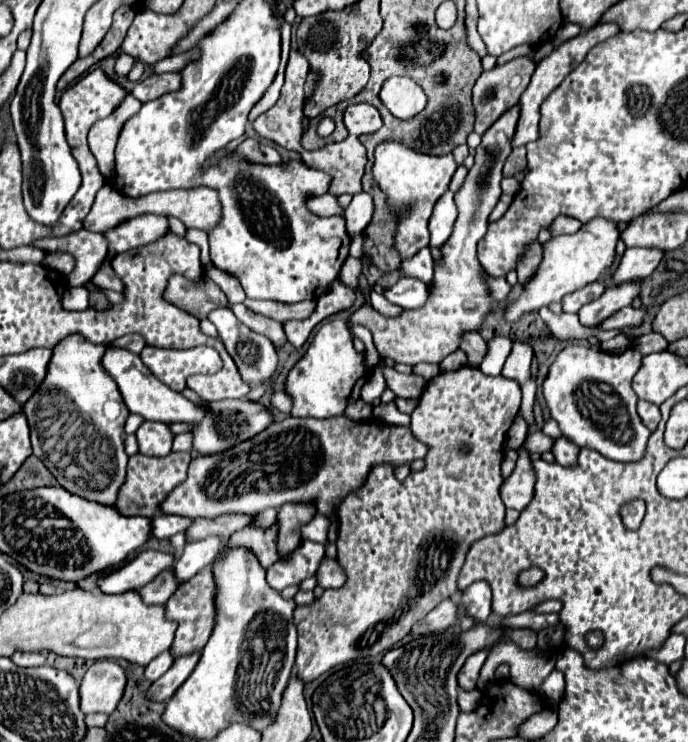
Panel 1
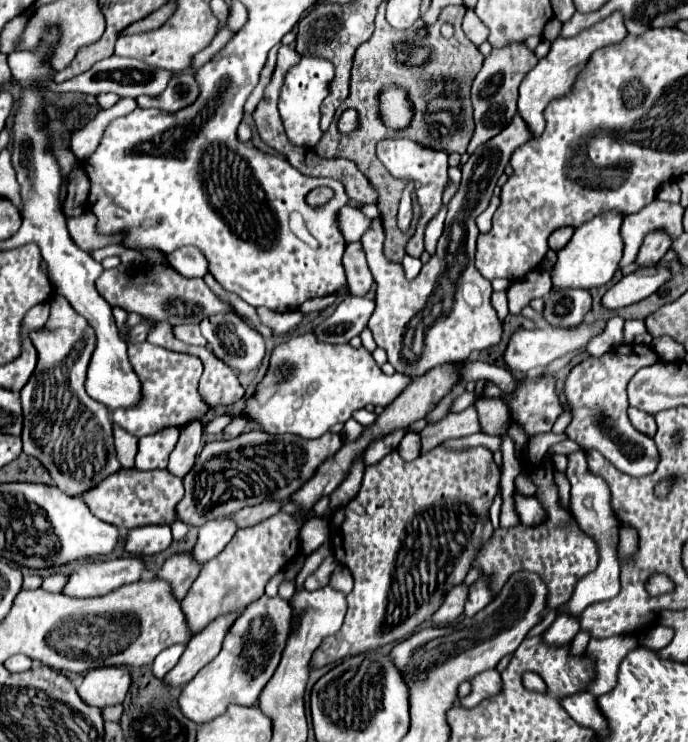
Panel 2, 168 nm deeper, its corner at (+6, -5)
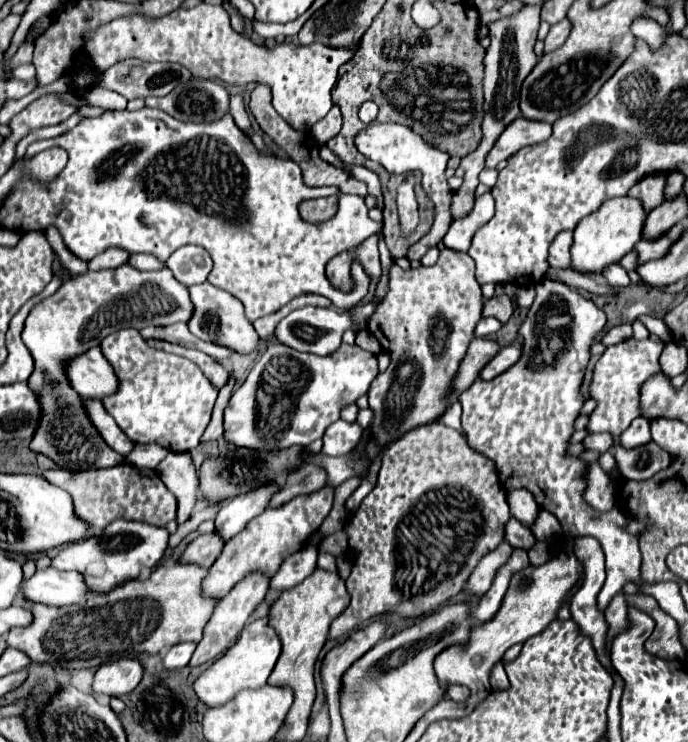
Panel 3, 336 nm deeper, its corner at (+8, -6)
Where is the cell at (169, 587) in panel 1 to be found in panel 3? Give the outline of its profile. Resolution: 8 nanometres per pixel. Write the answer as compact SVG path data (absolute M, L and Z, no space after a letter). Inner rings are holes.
M217 533L199 535L185 547L185 551L177 559L177 563L195 563L199 567L209 569L213 565L213 561L217 559L217 555L221 553L221 549L223 549L223 541L217 539Z

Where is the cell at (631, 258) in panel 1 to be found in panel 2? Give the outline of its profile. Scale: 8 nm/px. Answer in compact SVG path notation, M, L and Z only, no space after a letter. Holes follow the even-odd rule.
M655 230L655 232L649 232L641 244L641 250L639 250L639 256L637 256L637 264L639 266L647 266L647 264L657 264L663 254L671 248L671 236L661 232L661 230Z

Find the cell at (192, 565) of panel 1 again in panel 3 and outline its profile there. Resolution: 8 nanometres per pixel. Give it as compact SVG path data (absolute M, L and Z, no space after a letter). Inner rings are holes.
M271 483L271 487L267 485L257 491L251 491L247 495L239 495L239 497L227 501L215 517L215 527L217 527L219 537L223 541L229 541L237 533L241 533L243 527L265 509L267 501L271 499L271 495L275 491L279 491L279 485Z

